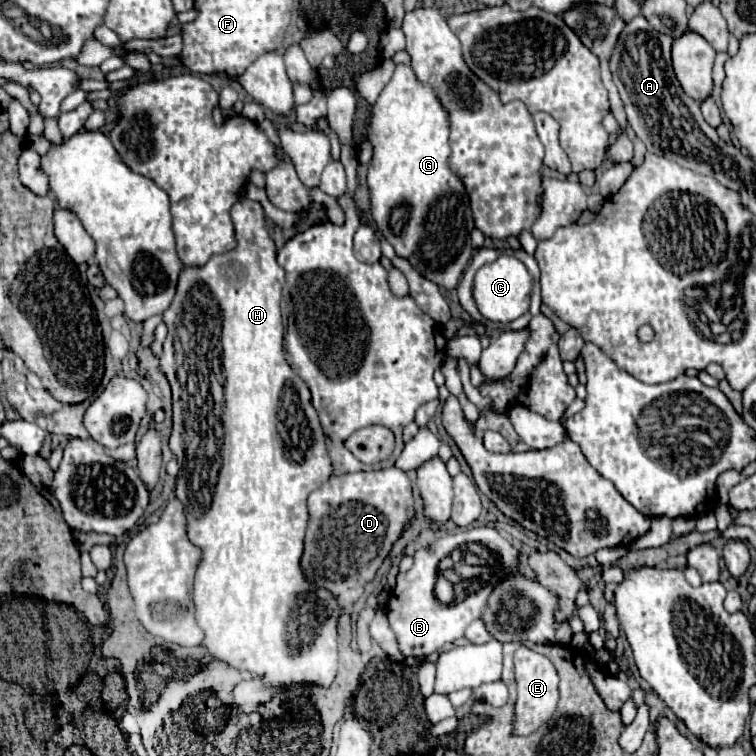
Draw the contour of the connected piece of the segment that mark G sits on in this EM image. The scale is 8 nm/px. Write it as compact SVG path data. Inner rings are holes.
M397 64L389 84L383 88L379 100L373 106L373 160L367 174L371 212L381 234L395 248L395 252L407 258L425 278L445 286L447 290L457 286L463 270L467 268L467 262L471 260L471 230L475 226L467 188L457 172L449 166L449 132L449 114L441 106L437 90L431 84L419 82L409 64Z

